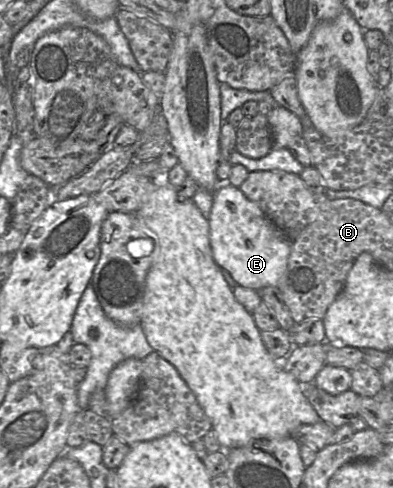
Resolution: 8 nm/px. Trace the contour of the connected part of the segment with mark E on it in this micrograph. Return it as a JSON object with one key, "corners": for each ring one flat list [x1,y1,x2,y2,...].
{"corners":[[219,181,208,218,209,240,215,263,230,273,239,286,256,291,280,285,292,239,279,230,261,208,229,181]]}

